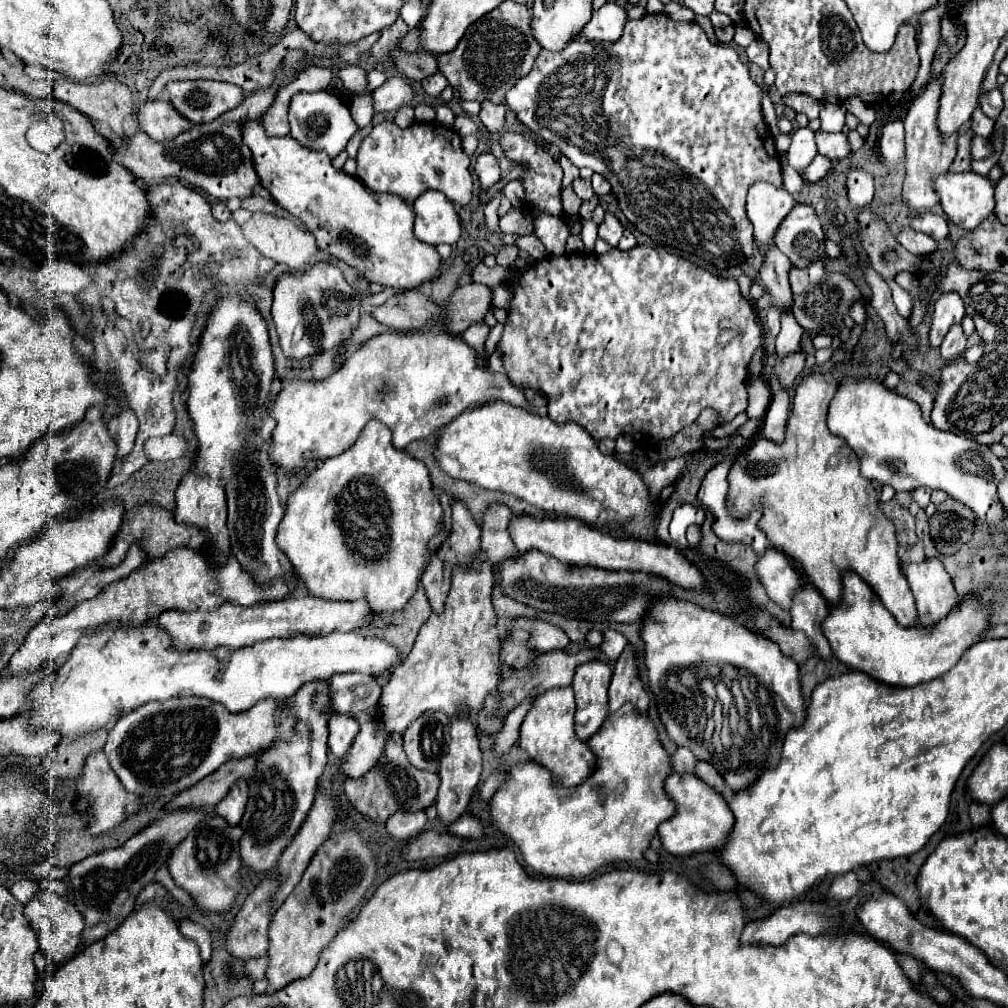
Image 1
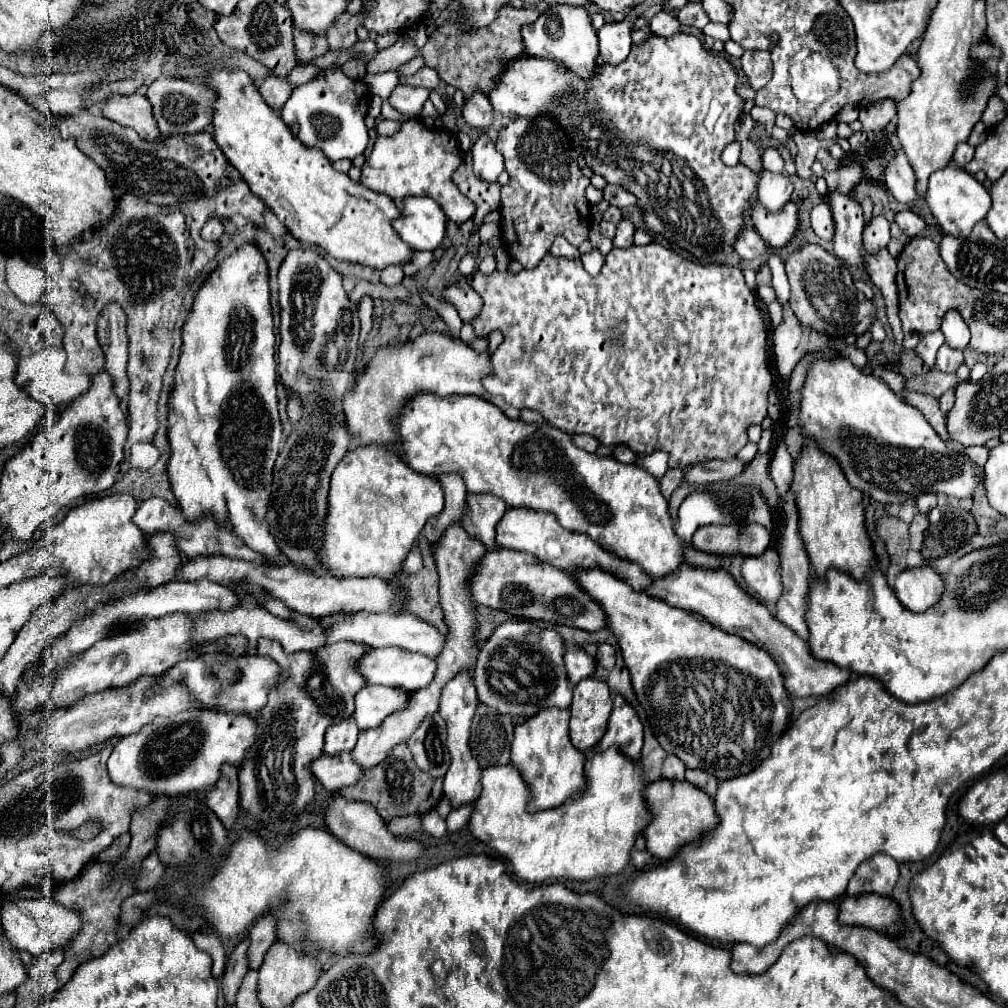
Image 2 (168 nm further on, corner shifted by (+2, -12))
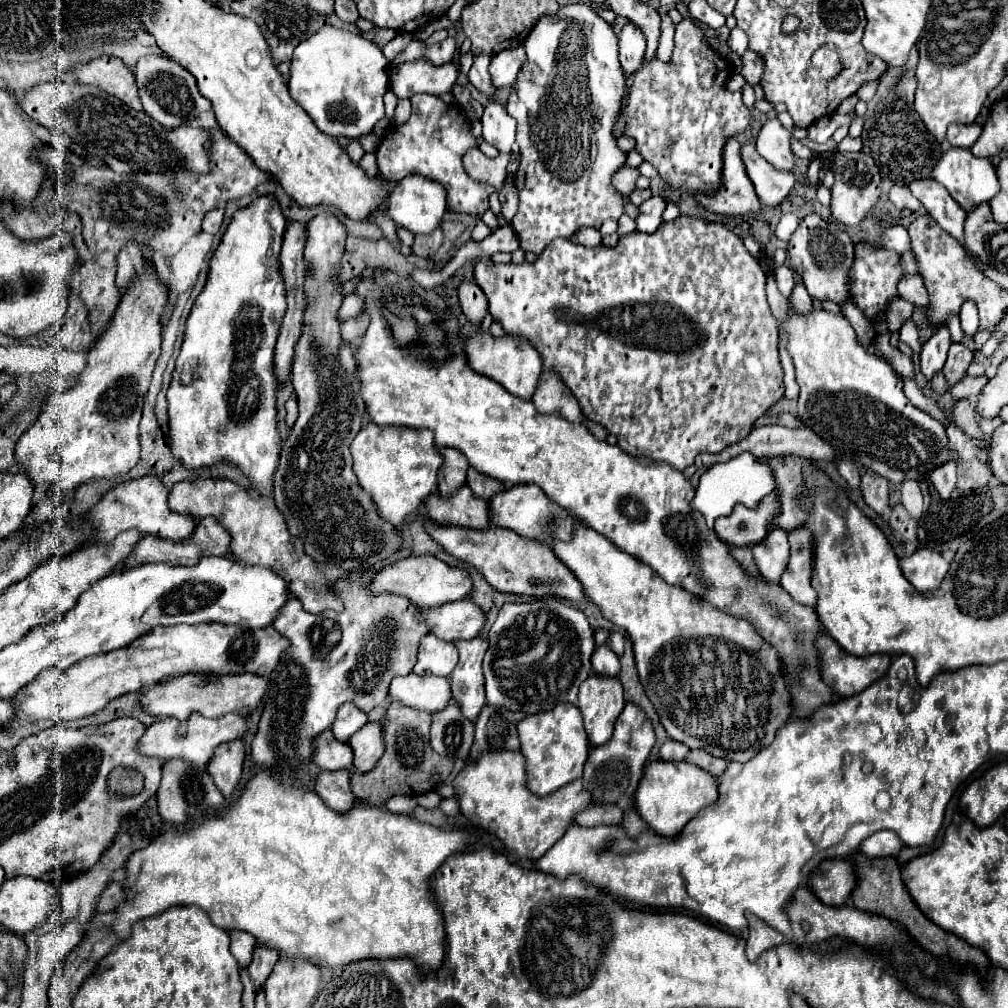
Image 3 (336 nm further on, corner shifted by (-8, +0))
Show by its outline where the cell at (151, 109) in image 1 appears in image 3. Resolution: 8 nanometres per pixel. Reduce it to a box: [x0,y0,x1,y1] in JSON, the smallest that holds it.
[71,55,141,111]

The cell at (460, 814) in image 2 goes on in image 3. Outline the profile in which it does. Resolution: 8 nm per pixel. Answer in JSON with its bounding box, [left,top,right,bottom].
[439,797,459,817]

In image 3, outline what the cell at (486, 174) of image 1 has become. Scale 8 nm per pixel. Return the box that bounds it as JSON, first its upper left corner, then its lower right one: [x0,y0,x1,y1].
[479,99,515,151]

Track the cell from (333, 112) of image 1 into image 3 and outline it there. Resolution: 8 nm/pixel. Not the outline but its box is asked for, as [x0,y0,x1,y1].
[289,27,391,137]

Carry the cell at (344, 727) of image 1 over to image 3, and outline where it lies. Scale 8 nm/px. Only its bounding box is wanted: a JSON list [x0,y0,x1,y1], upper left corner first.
[333,703,367,741]

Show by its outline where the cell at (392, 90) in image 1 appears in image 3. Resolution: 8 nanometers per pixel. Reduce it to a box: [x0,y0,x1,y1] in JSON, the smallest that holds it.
[391,59,459,99]

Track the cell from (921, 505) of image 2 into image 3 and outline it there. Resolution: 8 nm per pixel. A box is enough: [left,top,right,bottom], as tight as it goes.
[931,461,957,499]

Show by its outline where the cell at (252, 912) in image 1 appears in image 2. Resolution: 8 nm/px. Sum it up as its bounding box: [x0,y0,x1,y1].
[223,937,249,1003]

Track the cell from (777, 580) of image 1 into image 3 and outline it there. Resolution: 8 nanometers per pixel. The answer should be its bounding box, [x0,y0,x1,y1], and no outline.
[751,525,789,583]

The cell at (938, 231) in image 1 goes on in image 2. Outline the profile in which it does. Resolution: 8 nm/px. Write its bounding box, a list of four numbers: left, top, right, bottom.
[895,211,927,237]

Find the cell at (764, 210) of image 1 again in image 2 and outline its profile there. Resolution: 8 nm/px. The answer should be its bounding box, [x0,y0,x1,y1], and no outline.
[757,171,793,213]

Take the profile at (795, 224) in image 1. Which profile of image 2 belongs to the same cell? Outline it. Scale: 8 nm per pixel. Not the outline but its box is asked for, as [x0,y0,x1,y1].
[751,203,799,251]

